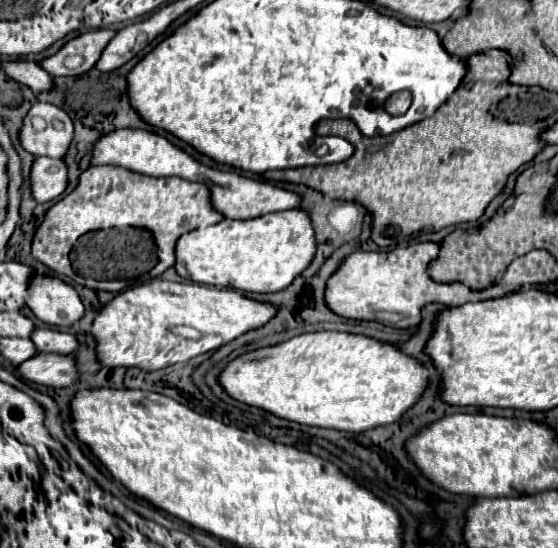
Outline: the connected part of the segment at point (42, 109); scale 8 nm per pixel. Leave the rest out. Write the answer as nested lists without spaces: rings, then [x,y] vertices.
[[[34,103],[20,131],[22,147],[32,155],[64,159],[74,139],[72,117],[50,103]]]

